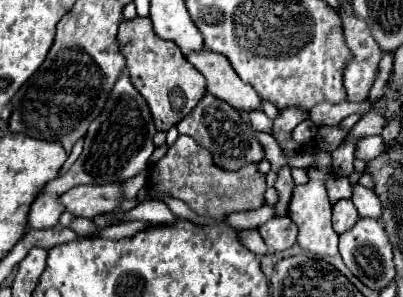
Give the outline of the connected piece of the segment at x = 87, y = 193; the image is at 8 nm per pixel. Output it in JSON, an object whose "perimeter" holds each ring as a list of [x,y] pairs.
{"perimeter":[[[78,185],[60,195],[66,211],[74,217],[96,217],[100,213],[112,213],[122,199],[120,185]]]}

